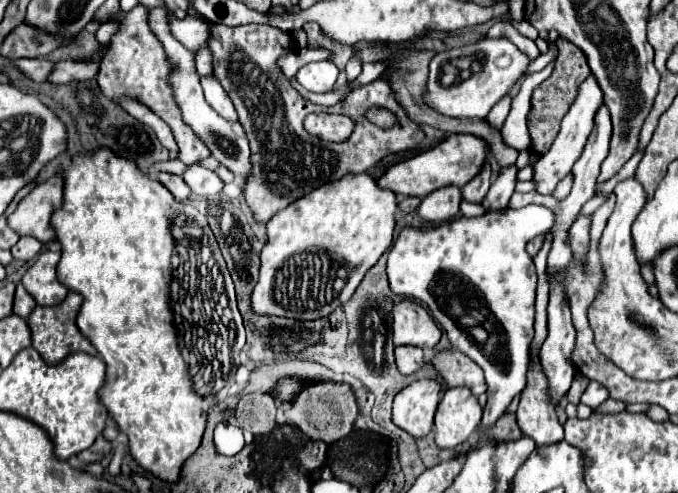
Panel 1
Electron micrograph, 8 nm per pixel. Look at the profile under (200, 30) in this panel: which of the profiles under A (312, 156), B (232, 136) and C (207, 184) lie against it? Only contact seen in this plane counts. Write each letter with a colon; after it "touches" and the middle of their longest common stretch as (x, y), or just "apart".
A: touches (208, 32)
B: touches (176, 38)
C: apart

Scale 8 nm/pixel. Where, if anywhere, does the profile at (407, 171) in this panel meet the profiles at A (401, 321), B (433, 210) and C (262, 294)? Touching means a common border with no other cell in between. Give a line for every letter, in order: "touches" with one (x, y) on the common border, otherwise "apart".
A: apart
B: touches (442, 187)
C: touches (387, 188)

